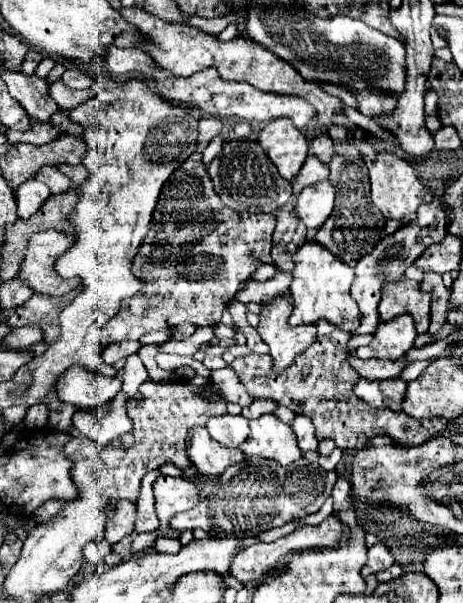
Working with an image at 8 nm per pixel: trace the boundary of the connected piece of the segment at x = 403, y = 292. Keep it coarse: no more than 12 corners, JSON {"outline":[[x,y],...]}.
{"outline":[[409,278],[387,280],[383,322],[411,314],[419,334],[429,328],[429,294]]}

